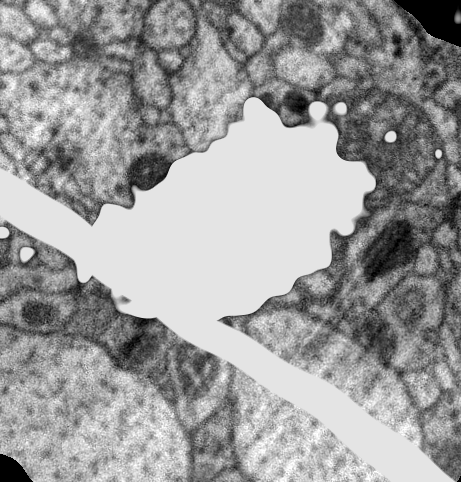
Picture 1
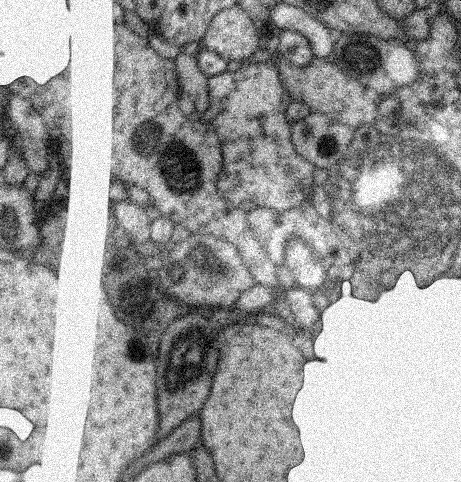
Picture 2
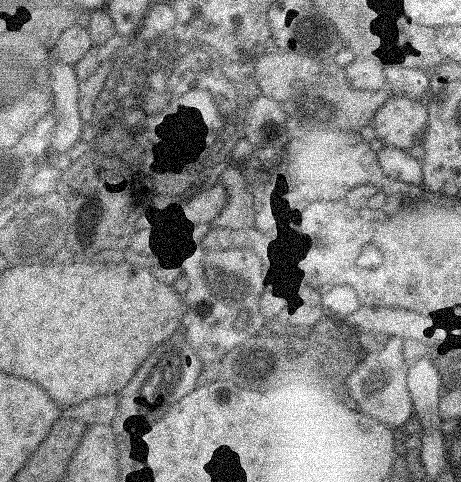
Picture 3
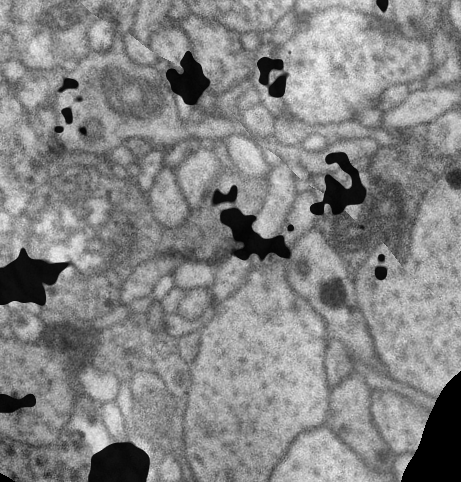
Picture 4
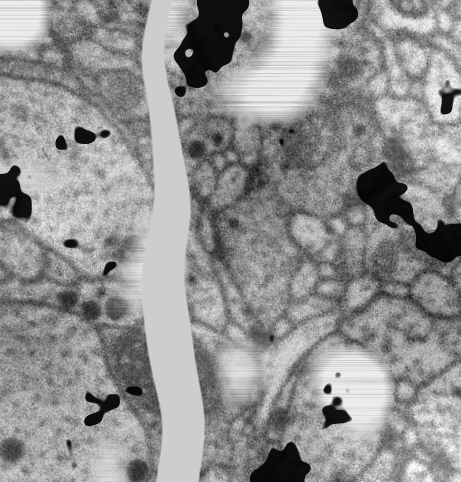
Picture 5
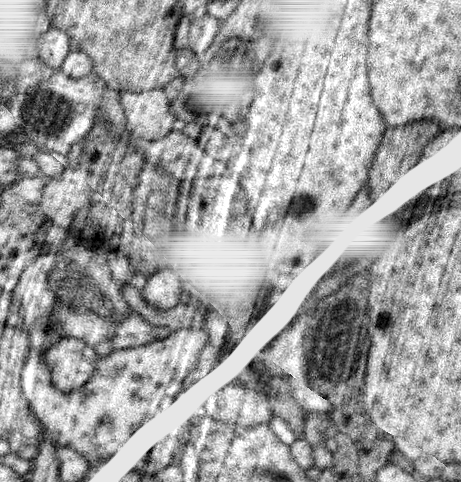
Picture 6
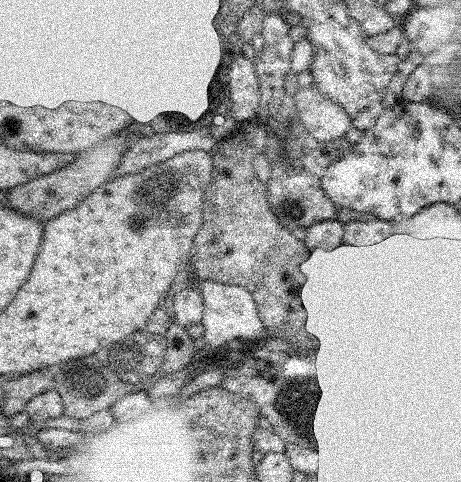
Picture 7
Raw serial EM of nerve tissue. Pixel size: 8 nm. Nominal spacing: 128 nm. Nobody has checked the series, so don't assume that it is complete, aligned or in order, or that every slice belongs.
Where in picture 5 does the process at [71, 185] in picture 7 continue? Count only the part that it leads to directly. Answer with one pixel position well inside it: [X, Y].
[23, 257]

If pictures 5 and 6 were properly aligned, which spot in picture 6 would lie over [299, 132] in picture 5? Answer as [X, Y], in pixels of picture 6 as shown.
[108, 143]

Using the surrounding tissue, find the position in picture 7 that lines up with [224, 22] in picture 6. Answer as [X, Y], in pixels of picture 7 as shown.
[115, 407]

